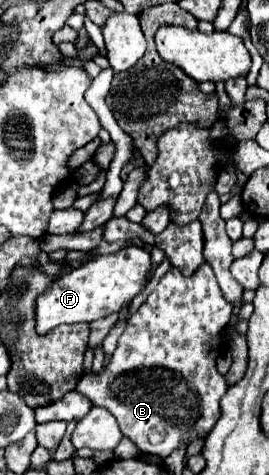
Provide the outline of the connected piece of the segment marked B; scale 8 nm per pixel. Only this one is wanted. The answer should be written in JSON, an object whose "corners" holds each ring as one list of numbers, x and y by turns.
{"corners":[[207,263,201,265,191,277,185,277,177,267,171,267,171,269,161,277,157,289,155,289,155,291,143,301,143,305,127,319,127,327,125,327,123,335,119,337,117,349,115,349,115,353,111,355,109,363,107,363,107,365,101,369,101,373,97,373,97,375,95,375,95,373,85,373,83,379,77,383,77,393,85,395,93,405,107,407,107,409,115,415,115,419,117,419,119,429,123,431,123,435,129,437,129,439,139,447,141,453,157,455,157,457,165,459,165,457,169,457,175,449,179,449,181,445,189,445,189,443,193,443,193,441,197,441,197,439,205,439,205,437,209,435,209,431,213,429,213,425,217,423,217,419,221,417,219,401,221,401,221,397,223,397,225,391,227,391,225,377,215,369,215,359,217,359,217,355,221,353,221,337,219,337,219,331,223,331,223,329,227,327,231,315,233,315,233,305,229,305,229,301,225,301,225,297,223,297,223,293,221,293,221,287,217,285,215,273,213,273,213,269,211,269]]}

